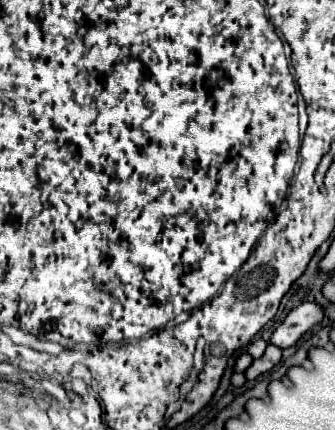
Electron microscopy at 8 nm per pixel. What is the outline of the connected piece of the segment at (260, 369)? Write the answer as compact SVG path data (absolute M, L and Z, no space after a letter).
M269 344L267 350L265 350L265 354L263 354L261 358L253 360L253 364L245 370L245 378L247 378L249 382L253 382L257 376L269 372L279 360L281 360L281 350L279 350L277 346L273 346L273 344Z

